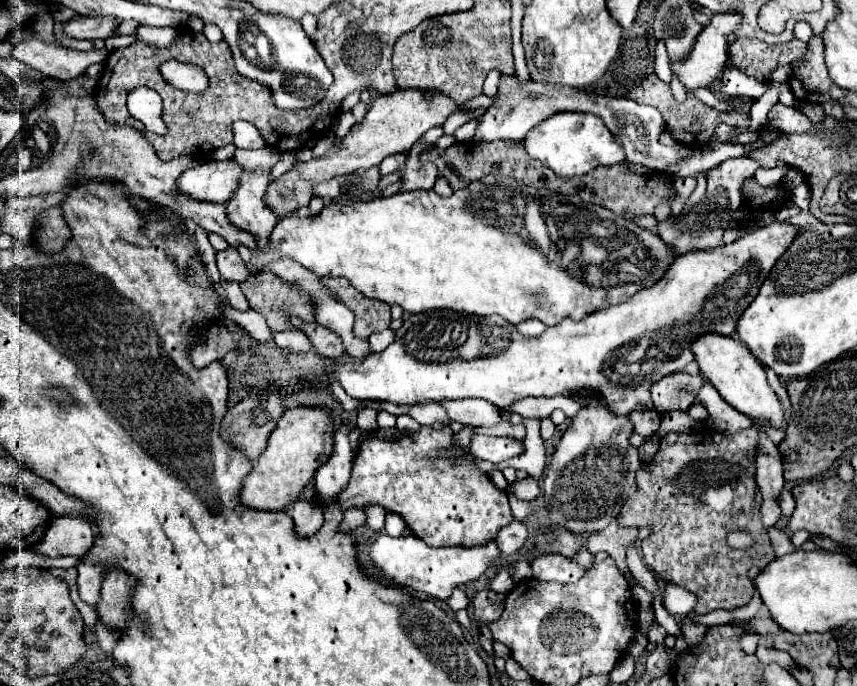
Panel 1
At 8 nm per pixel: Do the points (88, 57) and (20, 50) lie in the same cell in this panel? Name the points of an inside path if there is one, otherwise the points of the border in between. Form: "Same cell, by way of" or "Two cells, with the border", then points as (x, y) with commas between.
Same cell, by way of (76, 61), (42, 51)

